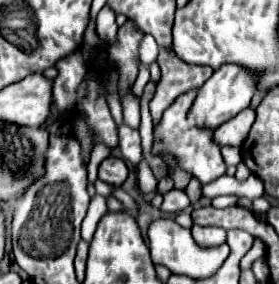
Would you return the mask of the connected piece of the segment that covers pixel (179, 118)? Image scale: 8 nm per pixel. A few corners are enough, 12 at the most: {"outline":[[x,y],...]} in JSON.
{"outline":[[196,90],[180,94],[154,128],[172,152],[202,184],[226,174],[212,130],[188,122]]}

